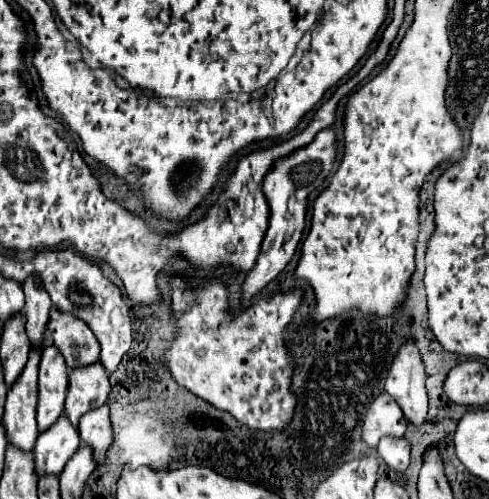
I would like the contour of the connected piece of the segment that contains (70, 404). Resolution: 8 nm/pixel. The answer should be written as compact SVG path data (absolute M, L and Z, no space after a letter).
M100 362L80 370L72 370L64 416L72 422L72 426L78 426L78 418L88 410L106 404L108 394L110 394L110 382Z

